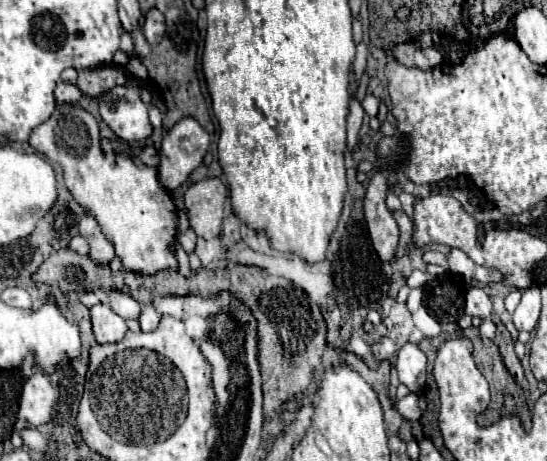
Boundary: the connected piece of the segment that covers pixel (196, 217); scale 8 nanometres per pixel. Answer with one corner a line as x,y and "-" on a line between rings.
205,179
185,191
185,213
197,237
213,239
221,235
225,197
227,189
221,179

